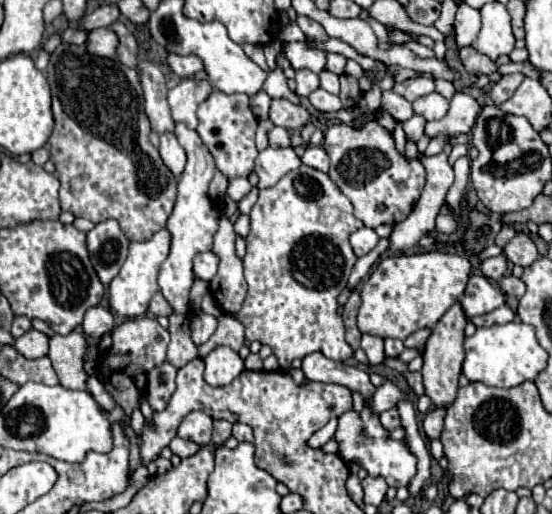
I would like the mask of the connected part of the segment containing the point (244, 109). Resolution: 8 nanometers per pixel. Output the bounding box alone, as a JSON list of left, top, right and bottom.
[198,91,258,177]

